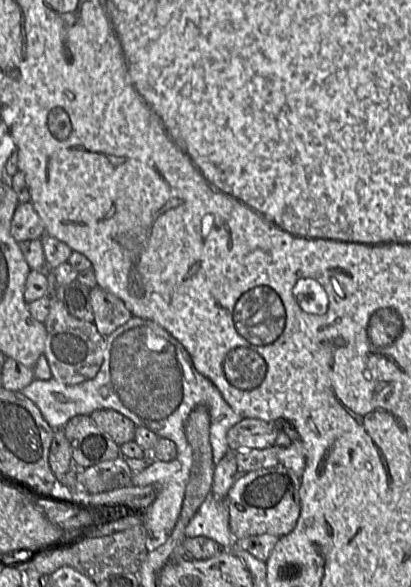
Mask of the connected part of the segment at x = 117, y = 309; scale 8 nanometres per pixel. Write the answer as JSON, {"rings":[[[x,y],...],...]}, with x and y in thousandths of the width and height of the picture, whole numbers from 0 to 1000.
{"rings":[[[238,486],[219,494],[219,513],[229,535],[226,550],[253,574],[265,572],[324,538],[294,509]]]}

